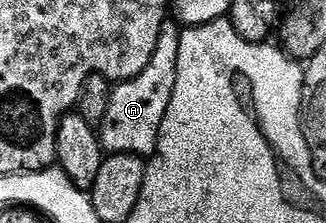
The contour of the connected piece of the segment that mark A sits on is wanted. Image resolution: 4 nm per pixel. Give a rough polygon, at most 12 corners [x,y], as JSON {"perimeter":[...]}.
{"perimeter":[[178,22],[153,61],[112,90],[104,152],[155,154],[177,85]]}

